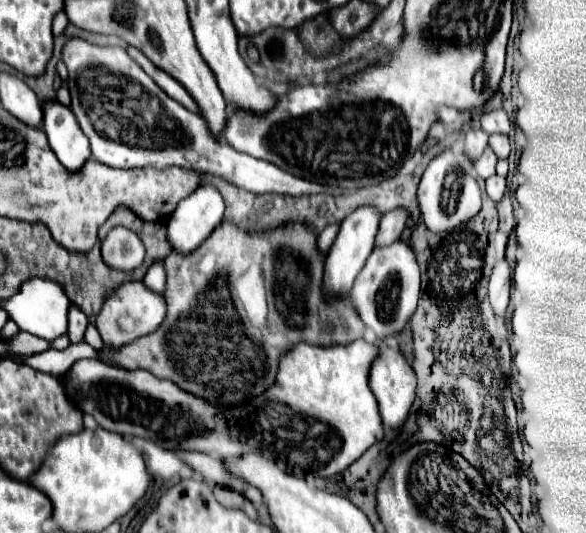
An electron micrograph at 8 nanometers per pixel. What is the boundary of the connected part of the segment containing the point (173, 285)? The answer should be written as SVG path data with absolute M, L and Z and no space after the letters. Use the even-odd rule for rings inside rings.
M221 221L221 225L191 253L171 253L165 259L167 269L167 317L163 325L145 337L139 337L133 343L123 345L121 349L103 347L97 351L101 361L111 361L117 367L125 369L149 369L155 377L169 379L181 389L189 389L189 393L197 393L209 401L217 401L217 405L237 405L245 403L261 389L267 389L275 381L277 359L283 351L291 349L299 341L309 341L309 345L343 345L355 341L365 335L365 325L353 307L349 295L343 297L325 297L323 293L323 269L325 269L325 253L317 249L317 233L307 223L293 221L289 225L279 225L277 229L265 229L265 233L245 233L239 225L231 221ZM255 259L265 259L265 285L267 291L279 291L281 311L273 311L273 319L267 319L265 331L257 331L251 325L245 325L245 309L237 295L233 293L235 281L241 273L247 271L249 263Z

